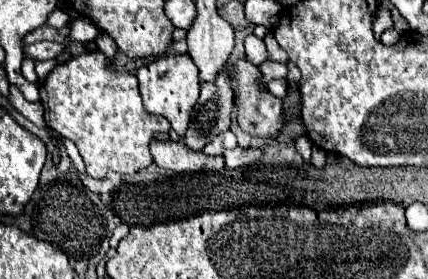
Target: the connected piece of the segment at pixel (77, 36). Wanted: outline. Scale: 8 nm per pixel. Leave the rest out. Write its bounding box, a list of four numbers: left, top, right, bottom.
[69,16,100,42]

